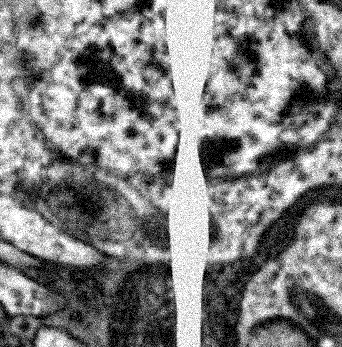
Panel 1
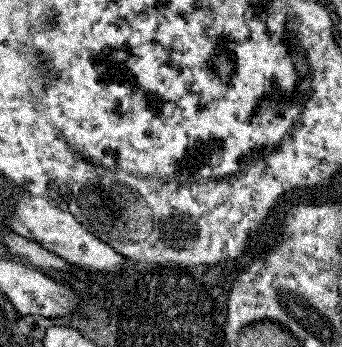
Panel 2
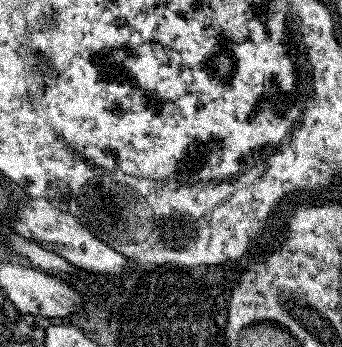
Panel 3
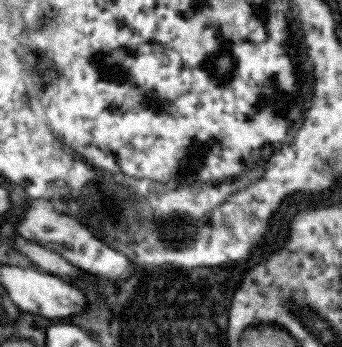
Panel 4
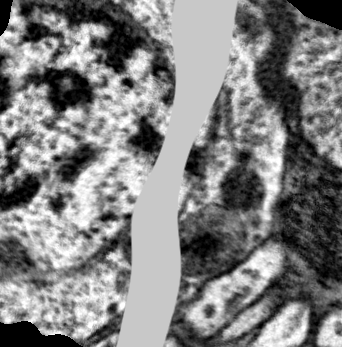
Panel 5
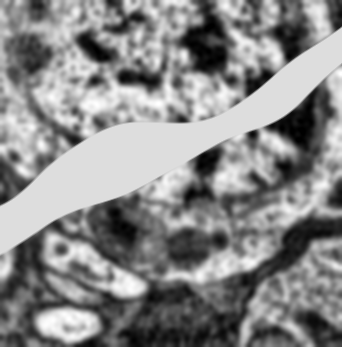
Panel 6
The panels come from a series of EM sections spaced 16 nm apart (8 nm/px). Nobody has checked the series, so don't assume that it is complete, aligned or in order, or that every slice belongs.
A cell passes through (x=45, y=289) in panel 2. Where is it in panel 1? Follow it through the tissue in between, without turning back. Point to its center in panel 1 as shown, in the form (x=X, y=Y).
(x=18, y=294)

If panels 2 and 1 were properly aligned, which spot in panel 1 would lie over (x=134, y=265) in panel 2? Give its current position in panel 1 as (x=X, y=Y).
(x=121, y=265)

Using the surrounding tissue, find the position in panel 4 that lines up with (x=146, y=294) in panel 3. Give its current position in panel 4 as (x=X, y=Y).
(x=146, y=294)

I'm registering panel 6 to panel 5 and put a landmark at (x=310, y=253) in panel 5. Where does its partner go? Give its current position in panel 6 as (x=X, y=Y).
(x=145, y=316)

